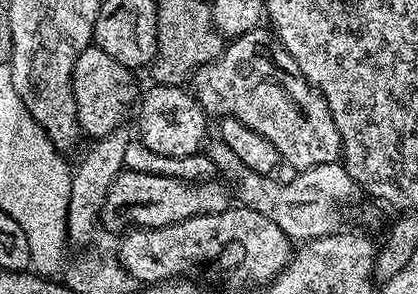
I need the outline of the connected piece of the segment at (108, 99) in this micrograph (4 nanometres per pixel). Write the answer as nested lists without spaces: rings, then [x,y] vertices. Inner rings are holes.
[[[90,47],[75,58],[73,67],[73,93],[77,107],[77,122],[81,125],[82,133],[91,138],[107,136],[122,127],[121,119],[125,111],[132,109],[139,100],[139,88],[133,81],[134,73],[125,68],[115,58],[103,54],[103,50]]]

